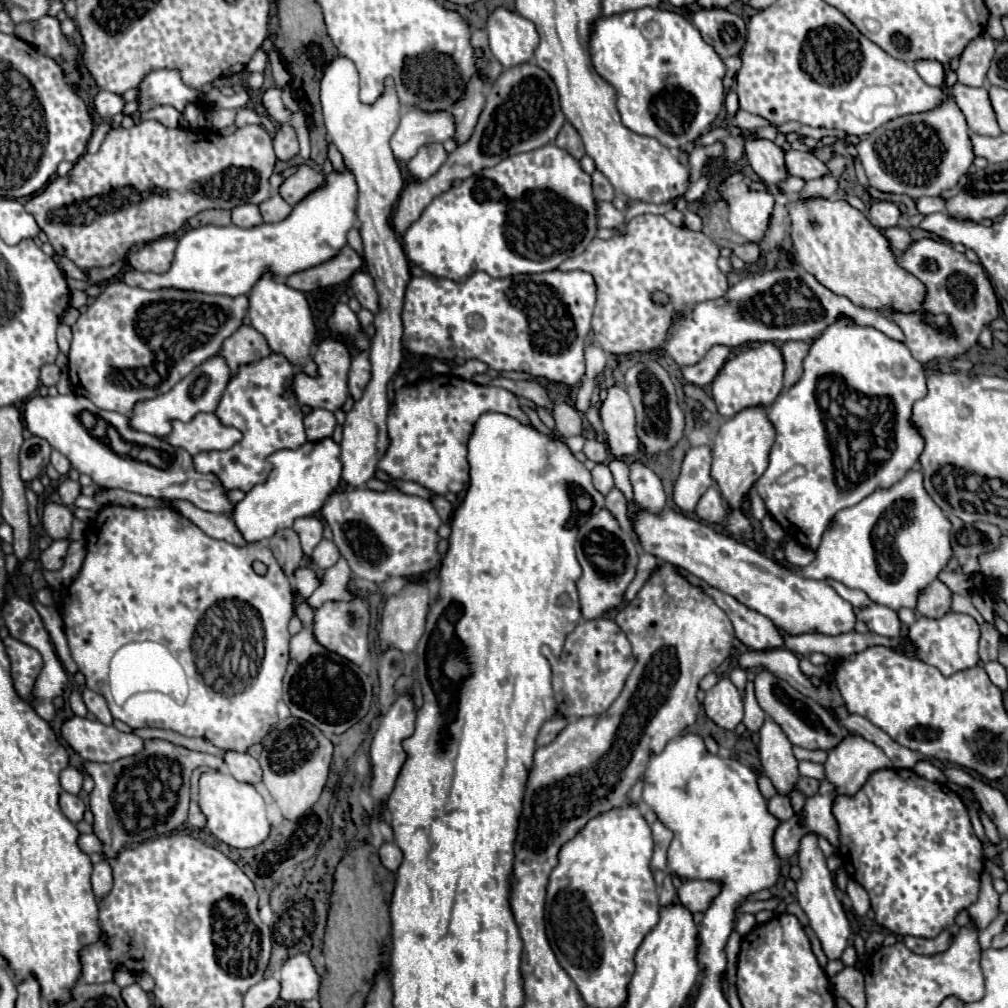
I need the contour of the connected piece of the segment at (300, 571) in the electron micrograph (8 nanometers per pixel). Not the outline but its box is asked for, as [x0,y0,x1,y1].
[293,562,321,598]

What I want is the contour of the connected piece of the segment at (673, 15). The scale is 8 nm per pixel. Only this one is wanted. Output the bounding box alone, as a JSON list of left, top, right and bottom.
[589,8,727,148]

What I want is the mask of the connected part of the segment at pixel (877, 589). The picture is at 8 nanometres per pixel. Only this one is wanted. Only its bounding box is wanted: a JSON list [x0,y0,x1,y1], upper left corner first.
[801,472,951,610]

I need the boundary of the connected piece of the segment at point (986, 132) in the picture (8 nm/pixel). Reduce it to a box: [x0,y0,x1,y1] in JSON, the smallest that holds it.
[951,82,1001,138]

